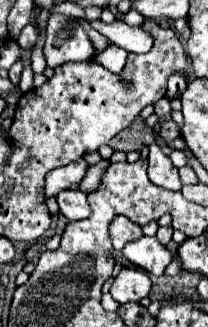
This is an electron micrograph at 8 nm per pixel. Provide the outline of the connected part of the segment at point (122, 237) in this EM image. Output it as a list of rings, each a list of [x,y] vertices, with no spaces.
[[[118,216],[112,224],[110,224],[110,236],[112,236],[112,244],[114,250],[122,250],[128,242],[136,240],[142,236],[142,228],[136,226],[134,222],[130,222],[124,216]]]

